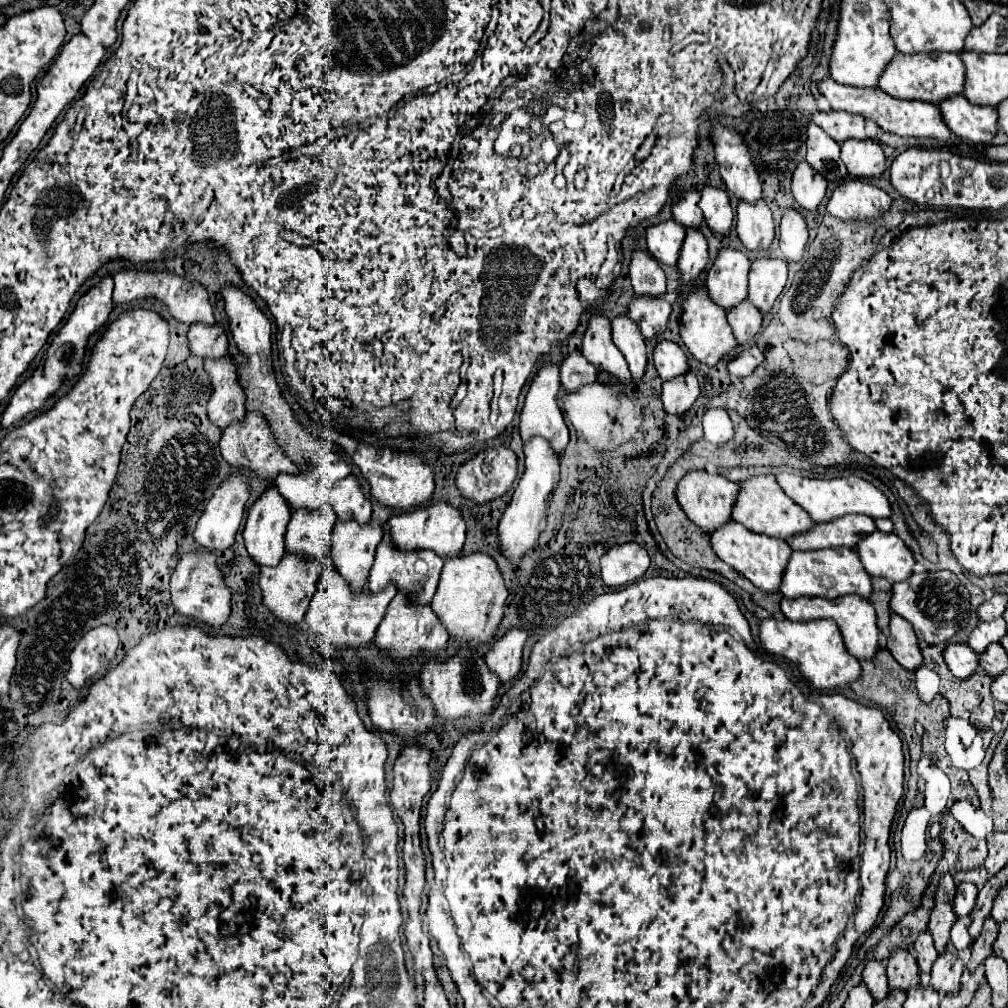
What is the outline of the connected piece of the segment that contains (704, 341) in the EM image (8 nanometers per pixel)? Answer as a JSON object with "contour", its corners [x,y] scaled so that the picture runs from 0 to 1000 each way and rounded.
{"contour":[[[691,286],[691,288],[684,290],[682,298],[678,300],[676,337],[684,345],[684,349],[693,359],[697,359],[701,363],[709,363],[709,361],[713,361],[715,357],[723,355],[729,349],[731,337],[727,335],[727,329],[725,329],[725,323],[721,319],[721,313],[719,313],[717,306],[713,306],[711,302],[705,300],[705,296],[701,294],[701,286]]]}

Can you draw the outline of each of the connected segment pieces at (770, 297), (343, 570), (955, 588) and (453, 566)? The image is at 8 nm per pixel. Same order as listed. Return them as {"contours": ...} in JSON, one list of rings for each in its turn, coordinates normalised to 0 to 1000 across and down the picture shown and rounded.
{"contours":[[[[753,256],[743,268],[743,300],[755,312],[763,312],[781,280],[781,260],[771,256]]],[[[352,518],[332,520],[332,528],[328,530],[328,552],[332,552],[334,565],[346,577],[348,587],[360,587],[364,579],[364,567],[370,560],[378,534],[378,522],[358,522]]],[[[941,565],[906,569],[904,575],[886,579],[884,605],[904,617],[912,635],[918,635],[920,639],[941,639],[951,625],[957,625],[961,621],[961,615],[965,611],[961,585]]],[[[469,548],[455,556],[443,556],[438,567],[434,589],[428,603],[436,617],[443,623],[443,629],[453,639],[485,639],[499,615],[499,603],[503,595],[503,583],[487,552]]]]}

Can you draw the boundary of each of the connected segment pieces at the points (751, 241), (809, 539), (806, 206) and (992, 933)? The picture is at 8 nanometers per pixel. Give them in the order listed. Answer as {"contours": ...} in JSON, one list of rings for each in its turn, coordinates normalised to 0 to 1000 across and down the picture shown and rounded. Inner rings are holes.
{"contours":[[[[755,198],[753,202],[733,200],[731,204],[731,232],[741,248],[763,248],[769,236],[769,222],[765,208]]],[[[836,512],[836,516],[826,516],[826,520],[809,520],[801,532],[791,532],[781,538],[787,546],[816,546],[830,542],[848,544],[854,534],[868,526],[868,516],[864,512]]],[[[797,161],[787,171],[785,188],[787,188],[789,200],[793,202],[793,206],[807,212],[807,210],[811,210],[811,204],[818,196],[820,181],[816,179],[816,175],[813,175],[813,171],[809,171],[801,161]]],[[[979,911],[977,913],[977,919],[975,919],[975,925],[973,925],[973,929],[967,933],[967,940],[963,942],[963,950],[961,950],[961,954],[959,954],[959,960],[963,962],[963,964],[967,964],[967,960],[971,958],[971,956],[975,956],[983,946],[985,946],[985,937],[987,937],[987,933],[989,933],[989,917],[987,917],[987,913],[983,913],[983,911]]]]}

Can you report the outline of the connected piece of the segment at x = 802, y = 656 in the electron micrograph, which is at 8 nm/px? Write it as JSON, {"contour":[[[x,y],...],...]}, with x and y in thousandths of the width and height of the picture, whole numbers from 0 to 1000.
{"contour":[[[757,615],[755,617],[755,641],[791,659],[793,667],[811,685],[828,685],[840,681],[854,671],[854,659],[840,647],[832,621],[826,615],[805,615],[805,617],[783,617],[783,615]]]}

